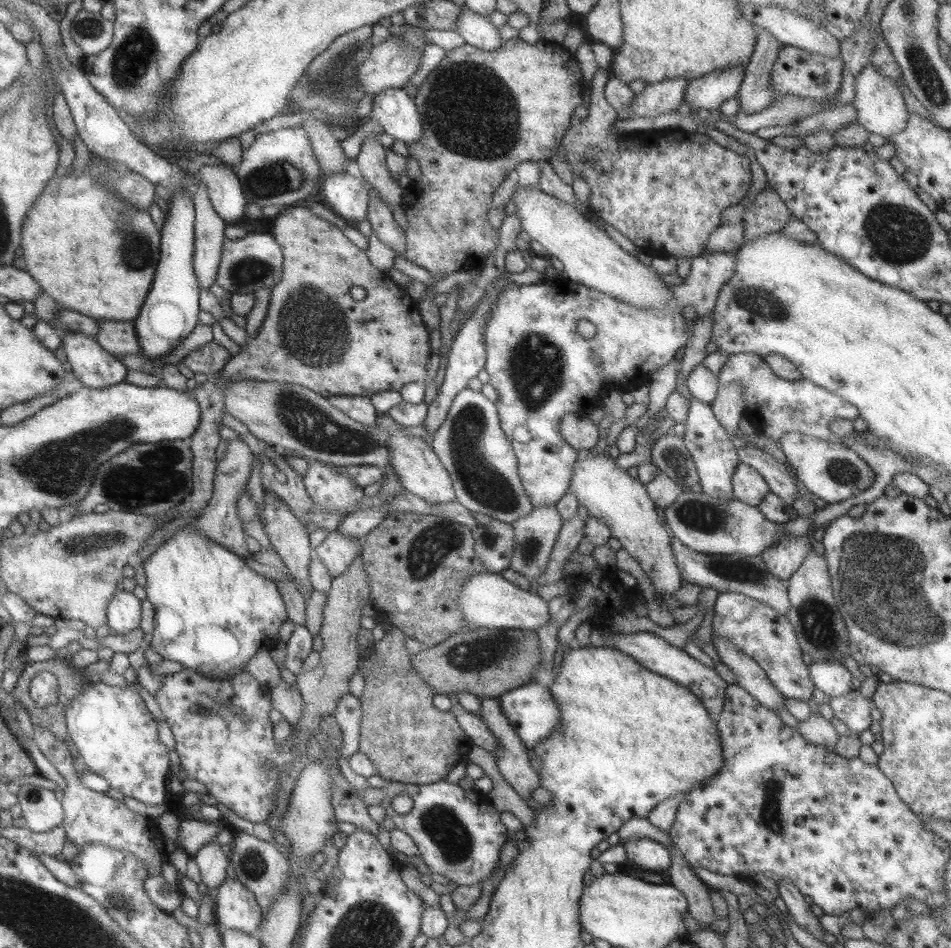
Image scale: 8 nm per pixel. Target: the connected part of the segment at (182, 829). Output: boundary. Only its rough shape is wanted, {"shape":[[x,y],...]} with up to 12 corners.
{"shape":[[180,820],[176,846],[193,855],[217,840],[219,820]]}

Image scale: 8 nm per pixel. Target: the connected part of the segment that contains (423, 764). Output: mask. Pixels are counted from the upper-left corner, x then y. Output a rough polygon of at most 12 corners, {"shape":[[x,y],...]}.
{"shape":[[390,625],[360,697],[383,779],[445,779],[474,744]]}

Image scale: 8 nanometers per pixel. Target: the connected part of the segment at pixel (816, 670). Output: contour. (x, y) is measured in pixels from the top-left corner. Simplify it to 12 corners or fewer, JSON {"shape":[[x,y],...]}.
{"shape":[[813,661],[815,688],[830,697],[844,696],[852,674],[841,662]]}

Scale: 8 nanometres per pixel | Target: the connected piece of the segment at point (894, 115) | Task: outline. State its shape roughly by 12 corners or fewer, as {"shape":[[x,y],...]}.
{"shape":[[873,64],[855,78],[858,123],[884,139],[908,125],[903,92]]}

